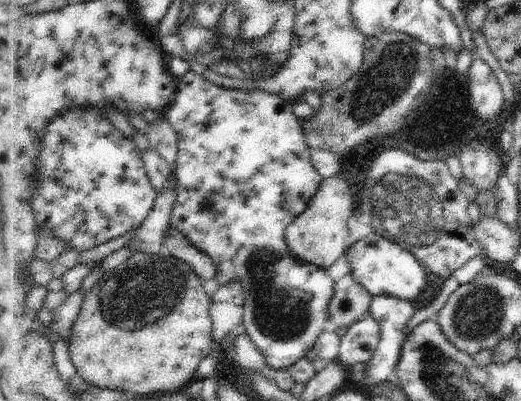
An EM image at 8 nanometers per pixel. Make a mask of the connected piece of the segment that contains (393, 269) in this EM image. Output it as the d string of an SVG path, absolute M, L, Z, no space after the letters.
M372 231L367 237L354 243L346 253L352 275L375 297L392 295L406 301L418 301L428 287L428 267L414 252L404 249L384 234Z

